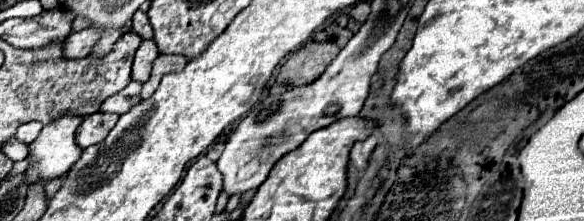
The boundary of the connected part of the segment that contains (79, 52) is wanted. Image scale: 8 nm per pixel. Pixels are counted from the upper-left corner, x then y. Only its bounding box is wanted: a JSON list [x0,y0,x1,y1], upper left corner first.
[63,29,99,59]

